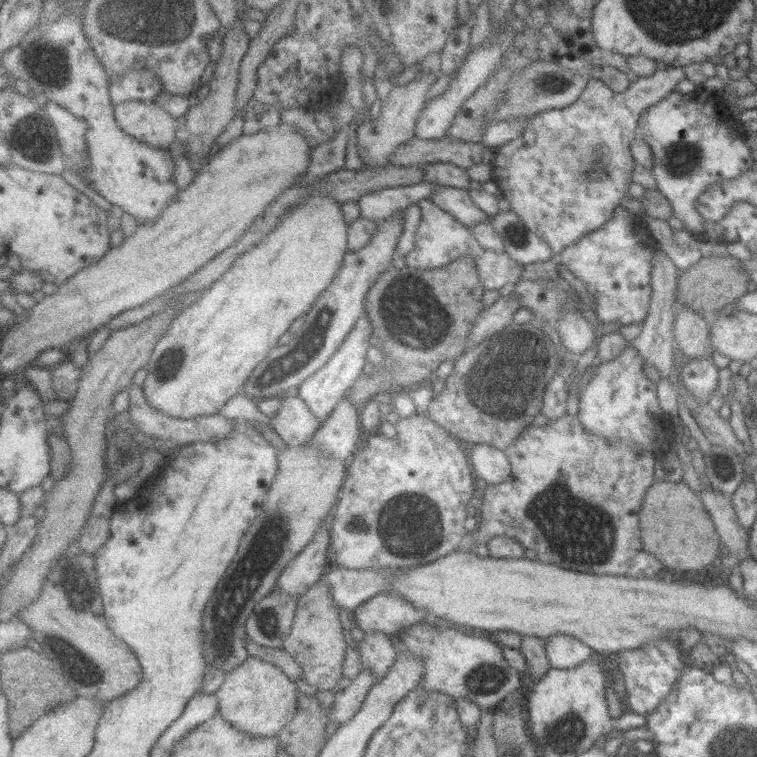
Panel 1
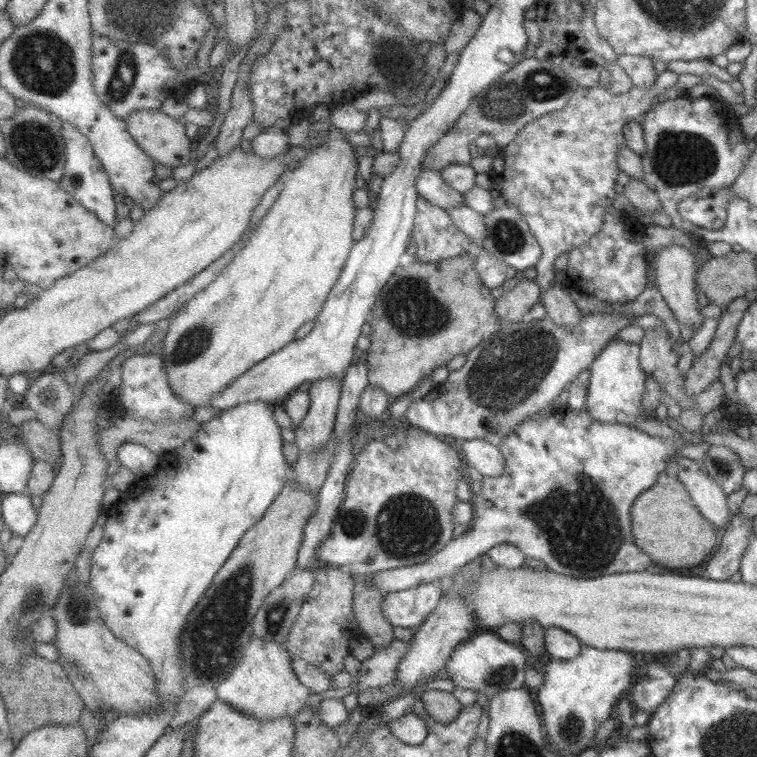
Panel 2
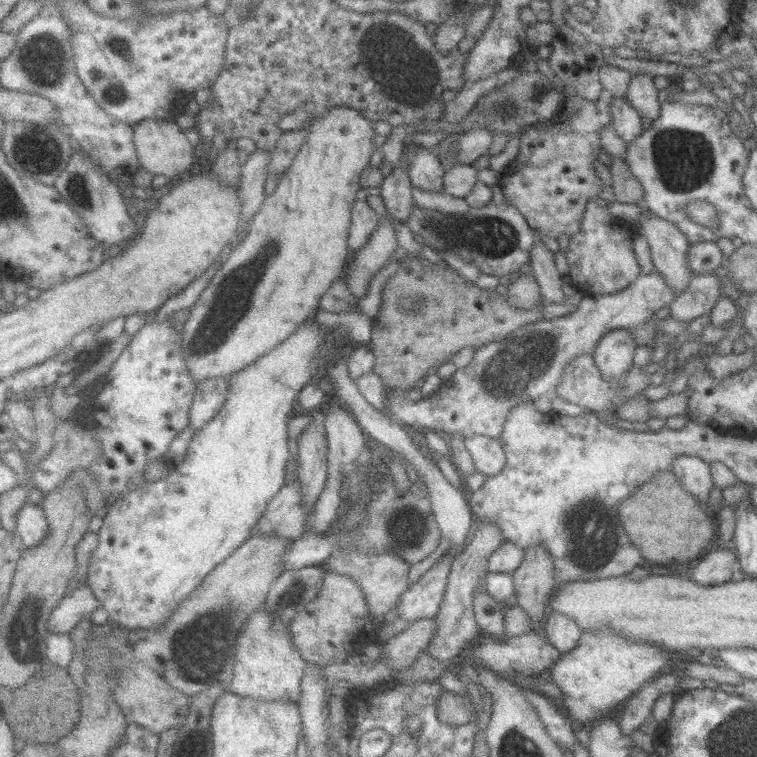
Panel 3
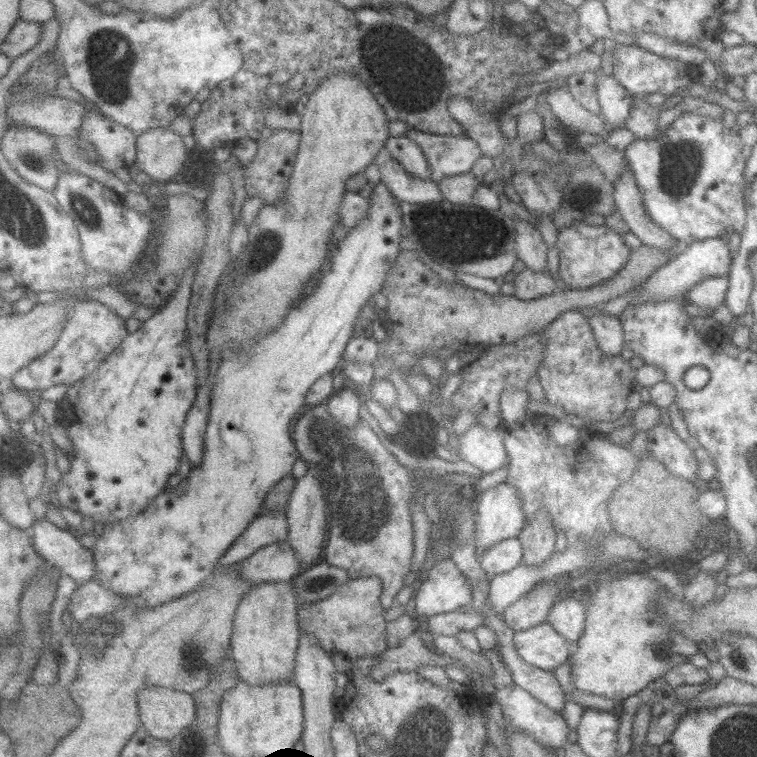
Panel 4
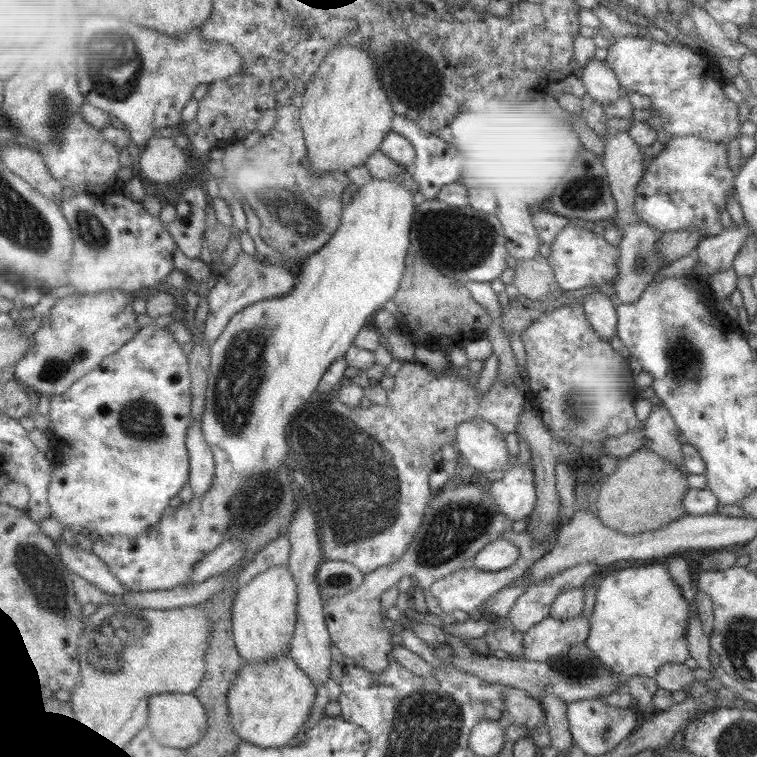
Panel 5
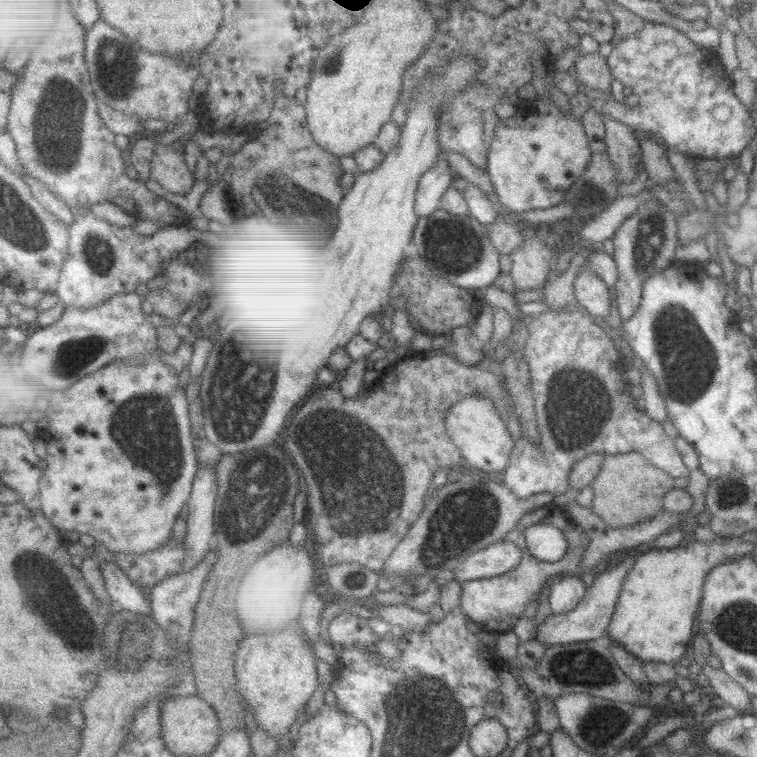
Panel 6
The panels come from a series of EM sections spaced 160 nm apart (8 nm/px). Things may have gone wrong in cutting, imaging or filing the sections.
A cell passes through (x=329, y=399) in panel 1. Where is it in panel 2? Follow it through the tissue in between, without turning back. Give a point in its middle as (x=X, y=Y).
(x=315, y=430)

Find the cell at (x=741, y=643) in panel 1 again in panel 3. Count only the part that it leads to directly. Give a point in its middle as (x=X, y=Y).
(x=753, y=665)

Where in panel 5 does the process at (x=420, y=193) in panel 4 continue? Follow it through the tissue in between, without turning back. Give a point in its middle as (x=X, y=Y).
(x=382, y=168)

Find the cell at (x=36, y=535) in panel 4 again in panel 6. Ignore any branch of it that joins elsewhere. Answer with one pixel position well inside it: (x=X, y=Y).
(x=125, y=595)

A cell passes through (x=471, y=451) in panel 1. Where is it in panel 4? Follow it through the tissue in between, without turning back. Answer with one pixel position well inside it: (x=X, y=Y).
(x=482, y=448)

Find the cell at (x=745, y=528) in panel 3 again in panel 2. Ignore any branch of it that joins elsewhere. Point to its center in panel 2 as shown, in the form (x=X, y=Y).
(x=756, y=568)

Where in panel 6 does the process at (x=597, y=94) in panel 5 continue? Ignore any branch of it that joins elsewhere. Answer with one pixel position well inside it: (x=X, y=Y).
(x=592, y=71)

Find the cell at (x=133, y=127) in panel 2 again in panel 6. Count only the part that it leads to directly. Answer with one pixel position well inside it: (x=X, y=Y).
(x=167, y=169)

